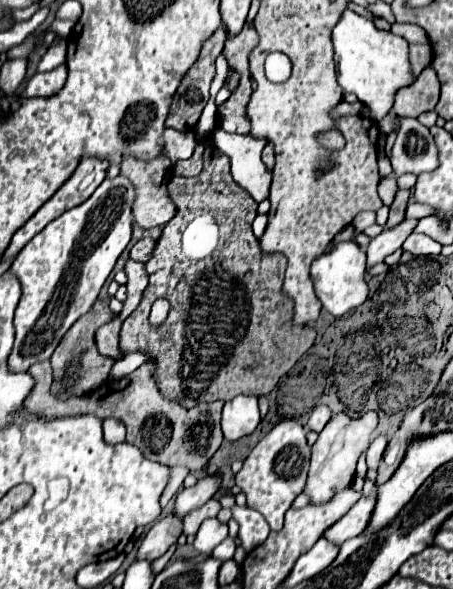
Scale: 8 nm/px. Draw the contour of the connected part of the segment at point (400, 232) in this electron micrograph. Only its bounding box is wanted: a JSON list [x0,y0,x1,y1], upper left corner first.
[369,218,417,266]

